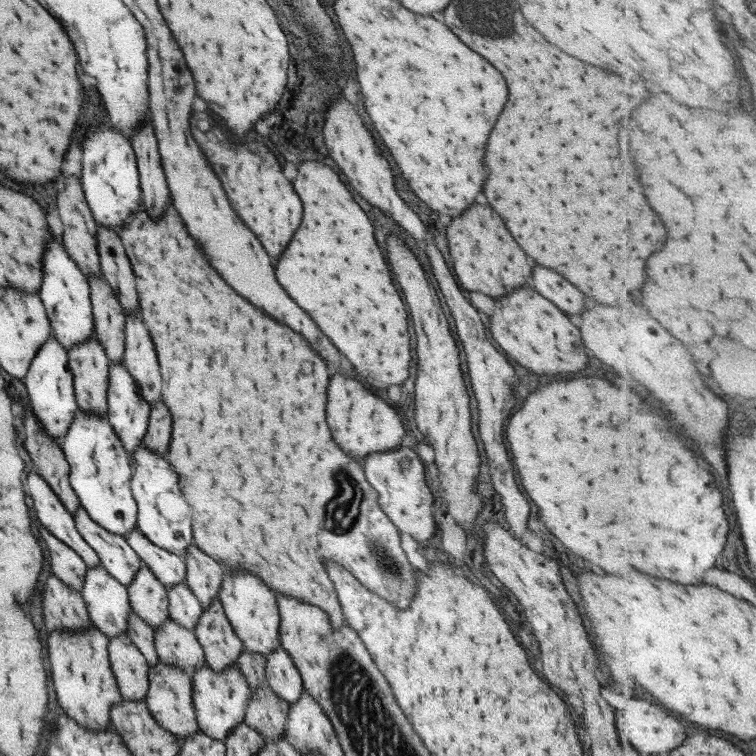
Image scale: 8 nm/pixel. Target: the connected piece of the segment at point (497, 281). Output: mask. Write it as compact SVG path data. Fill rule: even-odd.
M474 204L470 210L466 210L466 214L454 218L448 224L446 240L454 260L454 274L468 290L480 290L492 298L498 298L518 286L524 286L528 282L526 278L530 278L532 266L528 264L528 256L514 242L502 218L488 204Z

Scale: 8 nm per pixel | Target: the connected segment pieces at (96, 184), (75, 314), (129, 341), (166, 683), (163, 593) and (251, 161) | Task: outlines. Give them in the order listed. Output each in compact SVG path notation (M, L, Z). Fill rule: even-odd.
M109 121L100 123L99 126L90 126L90 130L86 132L82 152L82 190L97 226L118 232L125 220L135 210L139 210L139 170L131 139Z
M54 234L43 256L43 279L38 295L45 306L54 337L60 340L60 345L66 350L84 343L95 333L89 280L65 251L62 239Z
M126 313L123 362L124 367L137 382L144 401L150 405L160 400L162 378L158 370L160 366L156 360L156 350L138 313Z
M159 660L149 669L149 689L145 696L150 714L154 720L168 732L171 732L180 742L199 730L196 709L193 703L192 676L184 672L173 663L164 663Z
M144 562L127 591L134 613L153 630L169 618L167 588Z
M192 112L190 128L194 140L208 159L214 174L220 179L225 193L230 198L230 204L234 206L234 212L246 222L246 226L250 226L250 230L256 232L256 238L262 242L266 252L272 258L278 258L286 250L286 244L290 242L294 230L302 220L302 202L294 192L292 184L284 178L280 162L276 160L274 154L268 152L264 144L262 146L260 142L246 142L246 146L234 142L228 144L228 136L222 130L220 134L217 132L206 134L206 130L200 128L202 126L200 122L210 120L212 118L208 114Z

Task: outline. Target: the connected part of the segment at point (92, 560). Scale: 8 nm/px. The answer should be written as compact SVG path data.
M30 474L26 478L26 490L34 500L36 518L46 530L70 546L84 561L87 568L101 564L96 551L82 538L75 525L74 517L60 502L57 494L46 484L40 474Z

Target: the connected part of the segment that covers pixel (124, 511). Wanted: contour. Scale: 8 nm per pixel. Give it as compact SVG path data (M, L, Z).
M78 410L60 445L69 462L71 487L90 518L108 532L120 536L137 528L137 504L131 491L131 457L124 450L106 414Z

